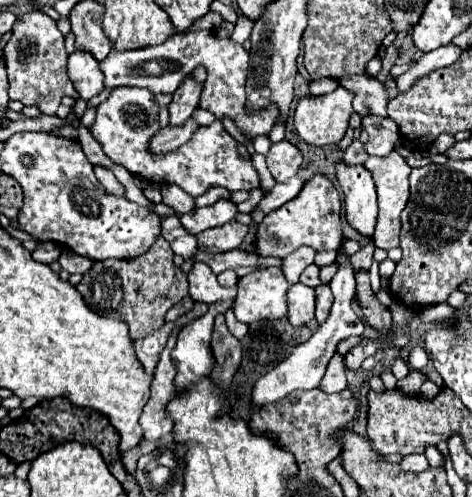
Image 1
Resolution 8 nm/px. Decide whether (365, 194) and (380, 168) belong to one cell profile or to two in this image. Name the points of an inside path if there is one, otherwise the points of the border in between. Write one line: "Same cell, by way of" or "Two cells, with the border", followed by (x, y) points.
Two cells, with the border (363, 165), (372, 174), (373, 182), (375, 183), (375, 188), (377, 191), (378, 220), (372, 238)

